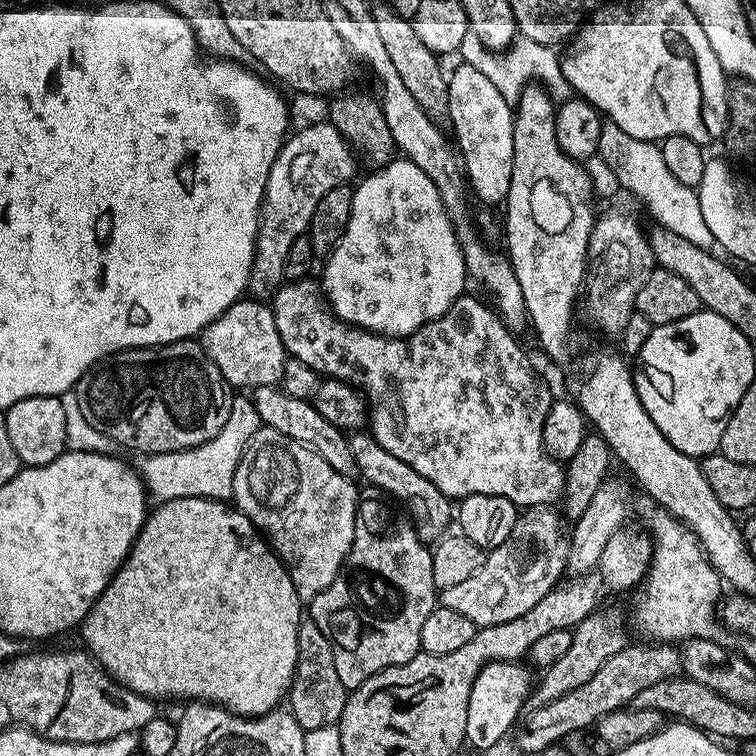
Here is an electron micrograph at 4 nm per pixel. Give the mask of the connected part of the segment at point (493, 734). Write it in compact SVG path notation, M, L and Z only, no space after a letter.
M494 661L485 665L474 680L466 709L465 734L467 743L473 744L478 752L491 748L498 741L503 741L506 736L504 734L513 731L534 684L533 678L528 677L528 672L522 665L524 664L520 662Z

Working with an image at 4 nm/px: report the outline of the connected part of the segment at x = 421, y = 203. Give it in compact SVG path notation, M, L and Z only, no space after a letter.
M394 158L383 168L377 168L369 171L369 173L369 176L360 185L355 185L352 205L350 206L350 222L346 222L346 230L342 234L338 246L323 261L322 287L324 297L331 304L336 317L345 320L347 324L354 324L358 328L365 328L366 331L376 332L380 336L403 338L414 334L422 325L429 324L430 321L438 319L439 316L452 309L452 303L465 291L464 259L462 258L460 243L456 237L456 228L452 224L452 217L448 215L446 206L438 194L438 186L434 186L434 182L430 182L426 170L418 170L418 166L414 166L414 162L410 162L407 158Z

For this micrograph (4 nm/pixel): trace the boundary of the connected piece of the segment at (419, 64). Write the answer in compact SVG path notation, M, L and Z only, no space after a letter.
M387 2L371 5L374 26L378 26L378 34L382 38L382 43L386 46L386 51L391 64L398 69L398 75L402 77L402 82L406 90L426 110L426 114L431 120L444 122L448 120L448 76L440 69L441 57L425 46L418 33L412 28L412 21L407 16L400 16Z

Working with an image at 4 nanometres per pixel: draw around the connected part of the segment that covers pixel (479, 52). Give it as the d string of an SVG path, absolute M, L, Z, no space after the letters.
M470 34L466 38L462 38L458 56L463 63L474 66L476 70L482 70L482 74L486 74L486 78L490 78L490 82L494 82L498 94L502 94L502 98L506 98L508 104L515 106L520 101L524 85L529 82L543 84L549 97L556 102L563 102L573 95L572 88L562 74L560 56L556 51L555 47L517 38L504 51L492 52L486 46L482 46L482 42L476 36Z

